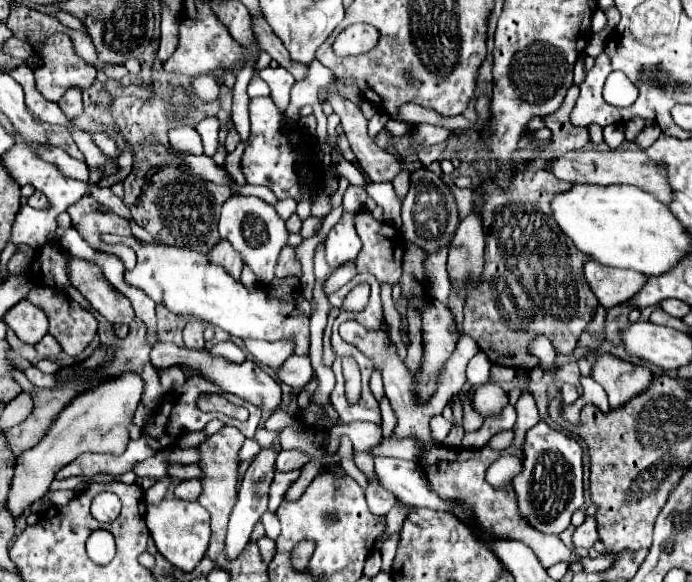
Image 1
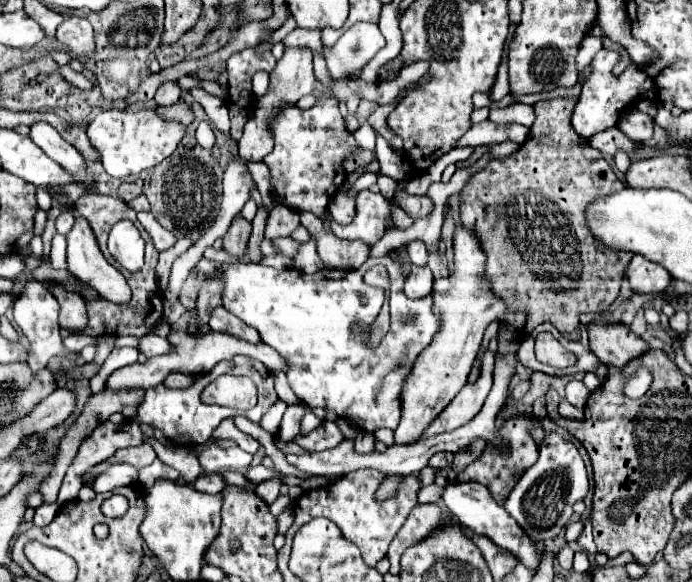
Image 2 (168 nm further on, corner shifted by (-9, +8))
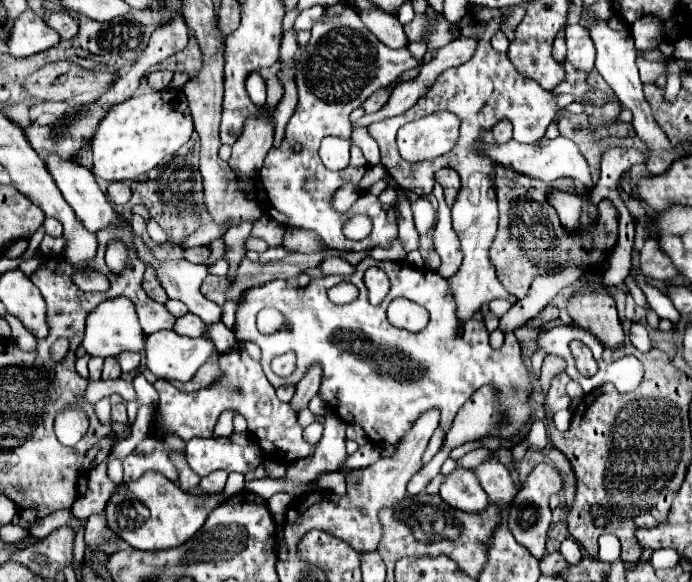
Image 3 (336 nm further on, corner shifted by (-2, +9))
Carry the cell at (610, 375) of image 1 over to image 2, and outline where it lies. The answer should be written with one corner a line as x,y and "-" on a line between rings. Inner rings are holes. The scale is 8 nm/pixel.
589,323
589,347
605,365
623,367
643,355
649,345
637,337
625,323

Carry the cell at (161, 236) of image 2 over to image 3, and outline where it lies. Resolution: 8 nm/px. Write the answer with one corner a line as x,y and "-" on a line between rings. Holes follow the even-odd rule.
150,266
146,267
143,276
142,286
146,294
152,298
154,301
165,304
168,301
168,296
165,290
160,285
154,269

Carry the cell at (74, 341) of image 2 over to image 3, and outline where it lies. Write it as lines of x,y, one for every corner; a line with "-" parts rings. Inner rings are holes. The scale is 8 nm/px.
112,298
112,300
102,302
96,310
92,310
86,322
86,334
82,340
82,348
90,356
102,356
102,358
116,356
126,350
130,352
146,350
146,334
142,332
138,324
138,316
136,316
132,302
128,302
128,298

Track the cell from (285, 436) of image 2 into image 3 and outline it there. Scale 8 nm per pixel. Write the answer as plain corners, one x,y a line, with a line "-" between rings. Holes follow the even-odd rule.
314,366
312,370
306,372
306,376
298,382
296,392
292,396
292,400
288,402
292,406
294,412
302,410
302,406
308,406
308,402
318,394
318,386
320,386
320,368

